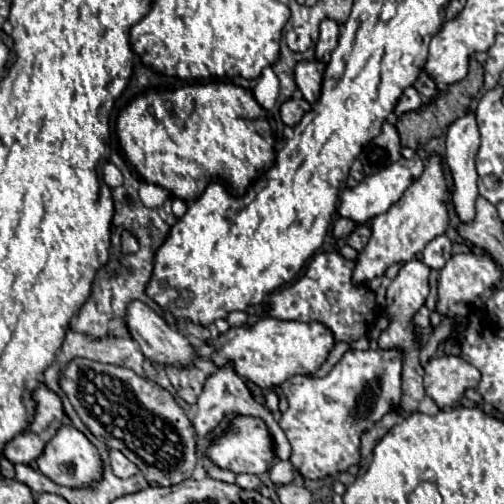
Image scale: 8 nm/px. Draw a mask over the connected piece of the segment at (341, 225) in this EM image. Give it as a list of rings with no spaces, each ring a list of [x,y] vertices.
[[[339,218],[339,220],[333,224],[333,238],[345,238],[345,236],[349,236],[349,232],[351,232],[355,226],[357,226],[355,222],[345,220],[345,218]]]

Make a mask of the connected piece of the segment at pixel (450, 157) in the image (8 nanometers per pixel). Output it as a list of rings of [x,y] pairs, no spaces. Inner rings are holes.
[[[467,110],[465,116],[457,118],[447,130],[447,164],[449,164],[449,170],[453,174],[453,186],[455,186],[453,204],[455,204],[457,216],[463,224],[469,224],[476,214],[475,202],[479,194],[475,155],[479,150],[479,142],[481,142],[481,134],[479,134],[479,128],[477,128],[477,122],[475,122],[475,114]]]

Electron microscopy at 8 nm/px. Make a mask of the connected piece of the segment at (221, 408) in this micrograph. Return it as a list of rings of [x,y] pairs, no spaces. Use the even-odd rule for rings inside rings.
[[[231,366],[219,368],[215,374],[211,374],[211,376],[207,378],[207,384],[205,384],[205,388],[203,388],[203,392],[201,392],[199,400],[197,400],[197,408],[199,408],[199,410],[197,410],[197,416],[195,416],[193,426],[195,426],[195,432],[197,432],[197,448],[199,448],[199,452],[201,452],[201,462],[203,462],[203,468],[205,468],[205,472],[207,472],[207,476],[211,476],[211,478],[215,478],[215,480],[223,480],[223,482],[235,482],[235,474],[233,474],[231,470],[219,468],[219,466],[217,466],[215,462],[211,462],[211,458],[207,456],[207,448],[209,448],[209,444],[211,444],[211,432],[213,432],[213,430],[217,428],[217,424],[225,418],[225,414],[231,414],[231,412],[261,418],[261,420],[267,424],[267,430],[271,432],[275,444],[279,444],[279,458],[281,458],[281,460],[289,460],[289,456],[291,456],[291,446],[289,446],[289,442],[287,442],[283,430],[279,428],[277,420],[273,418],[273,412],[253,400],[251,392],[247,390],[245,380],[239,378],[239,376],[235,374],[235,370],[231,370]]]

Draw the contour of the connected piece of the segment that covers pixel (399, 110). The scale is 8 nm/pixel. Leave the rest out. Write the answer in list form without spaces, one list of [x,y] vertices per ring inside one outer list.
[[[407,88],[405,92],[403,92],[403,96],[399,98],[399,102],[397,102],[397,106],[395,106],[395,114],[397,116],[401,116],[401,114],[405,114],[405,112],[409,112],[409,110],[417,110],[421,106],[421,98],[419,98],[419,94],[415,92],[415,88]]]

